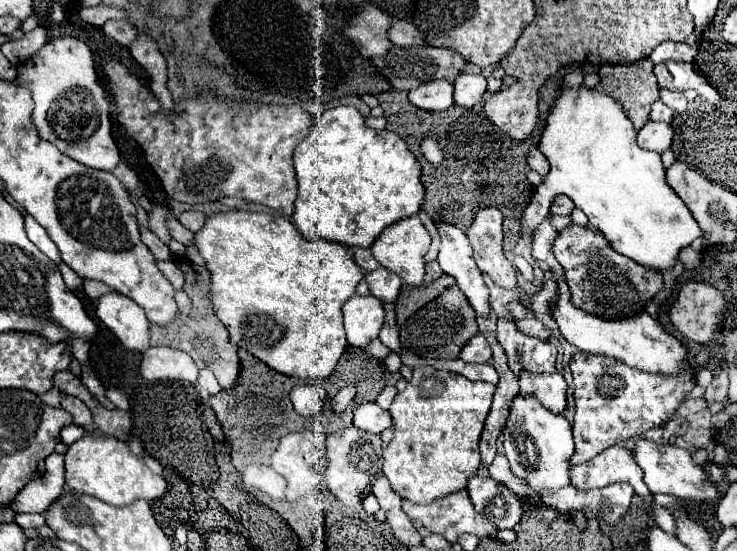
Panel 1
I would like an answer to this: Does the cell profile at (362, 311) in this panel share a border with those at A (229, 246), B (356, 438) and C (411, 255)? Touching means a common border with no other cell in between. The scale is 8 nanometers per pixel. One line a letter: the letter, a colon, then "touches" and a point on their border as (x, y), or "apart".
A: touches (342, 318)
B: apart
C: apart

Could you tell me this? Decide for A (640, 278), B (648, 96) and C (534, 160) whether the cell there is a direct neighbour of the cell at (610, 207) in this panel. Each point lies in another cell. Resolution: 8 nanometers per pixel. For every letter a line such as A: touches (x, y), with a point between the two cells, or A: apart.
A: touches (629, 256)
B: touches (620, 105)
C: touches (545, 158)

